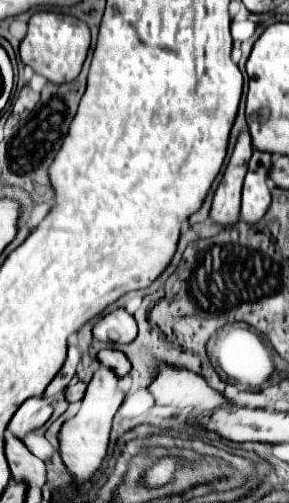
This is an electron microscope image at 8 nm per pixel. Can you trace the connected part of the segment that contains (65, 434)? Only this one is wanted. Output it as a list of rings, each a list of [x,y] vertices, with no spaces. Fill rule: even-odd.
[[[99,368],[87,386],[87,392],[85,392],[85,398],[81,400],[79,412],[61,424],[61,430],[57,434],[59,452],[61,452],[61,460],[67,468],[67,472],[73,478],[73,484],[77,484],[77,486],[87,484],[93,478],[93,474],[101,468],[101,462],[107,454],[113,416],[119,410],[131,384],[132,380],[129,374],[117,378],[113,372],[109,372],[109,368]]]

